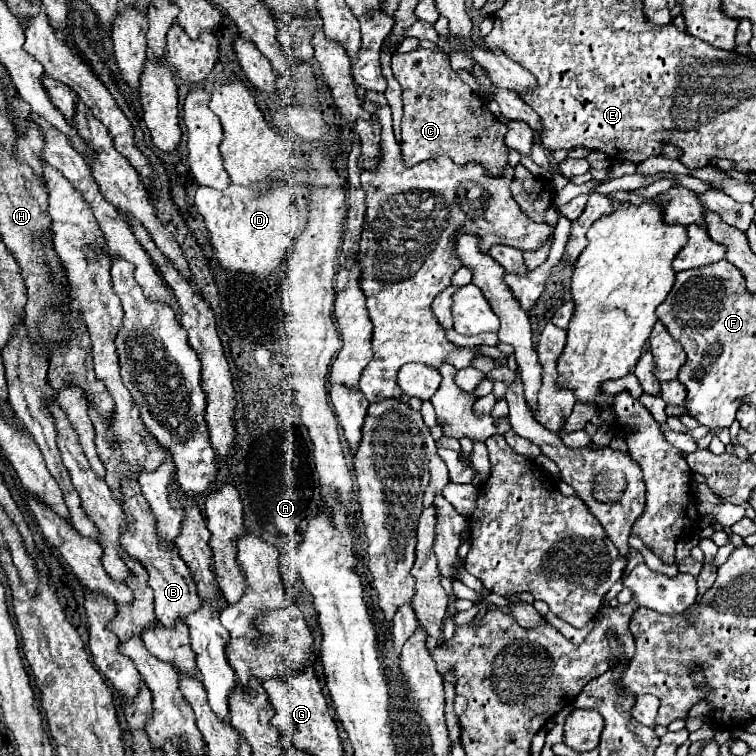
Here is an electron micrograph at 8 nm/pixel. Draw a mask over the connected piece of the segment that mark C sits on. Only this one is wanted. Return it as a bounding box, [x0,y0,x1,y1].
[391,48,509,176]

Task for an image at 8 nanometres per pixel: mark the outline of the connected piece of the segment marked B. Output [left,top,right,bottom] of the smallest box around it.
[121,472,201,628]

